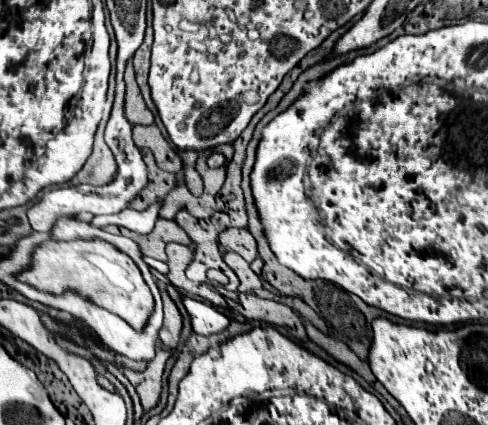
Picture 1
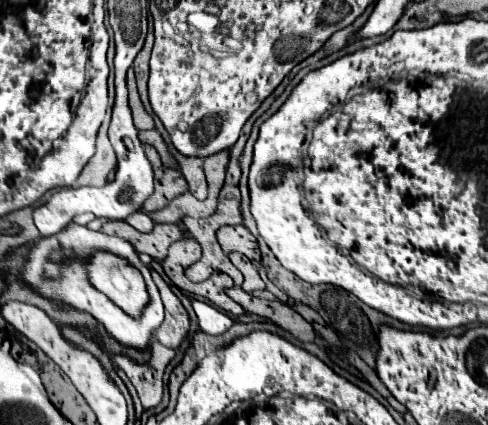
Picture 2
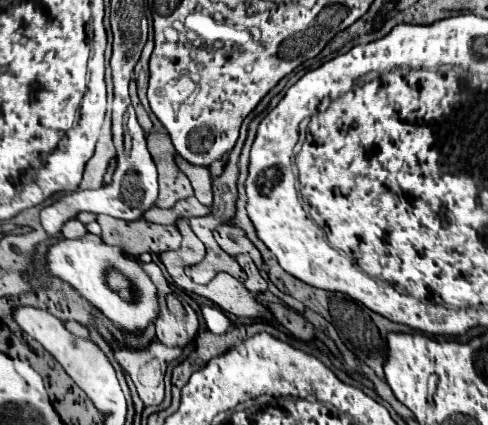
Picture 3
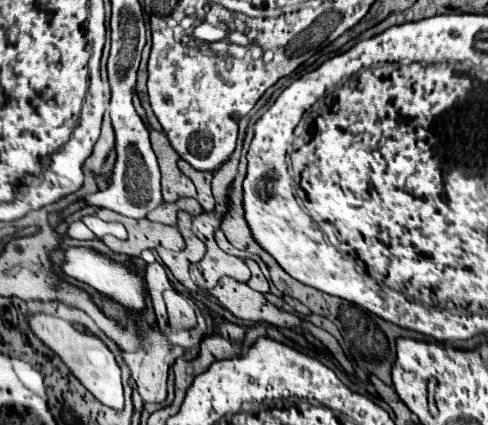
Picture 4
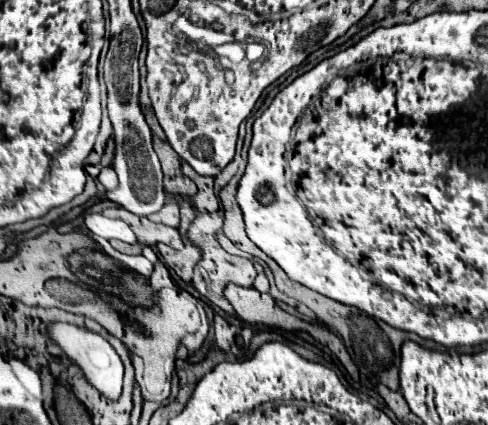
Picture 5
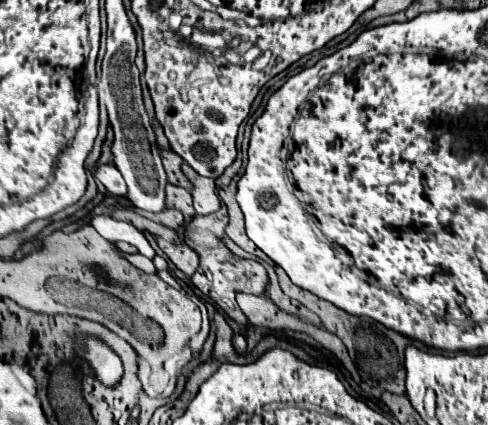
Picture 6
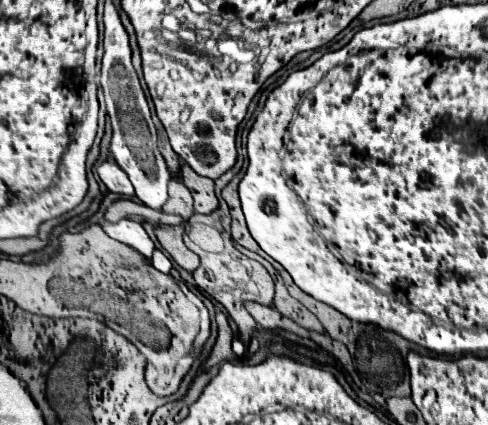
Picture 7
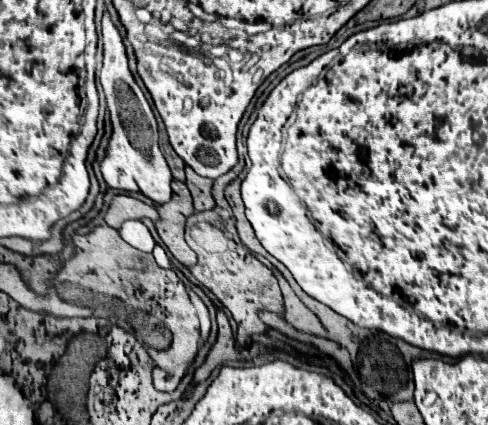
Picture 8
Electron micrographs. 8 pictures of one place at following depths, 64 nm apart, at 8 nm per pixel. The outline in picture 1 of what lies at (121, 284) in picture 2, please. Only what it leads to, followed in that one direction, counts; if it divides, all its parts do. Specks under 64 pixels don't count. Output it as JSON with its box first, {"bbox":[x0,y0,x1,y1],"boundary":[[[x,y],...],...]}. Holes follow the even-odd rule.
{"bbox":[16,238,154,330],"boundary":[[[50,238],[32,250],[30,268],[16,274],[16,278],[28,286],[34,286],[36,290],[50,294],[64,294],[66,290],[74,290],[80,296],[92,300],[94,304],[100,304],[108,312],[114,312],[138,330],[144,328],[154,308],[150,288],[146,286],[134,260],[110,242],[104,242],[100,238],[70,242]]]}

